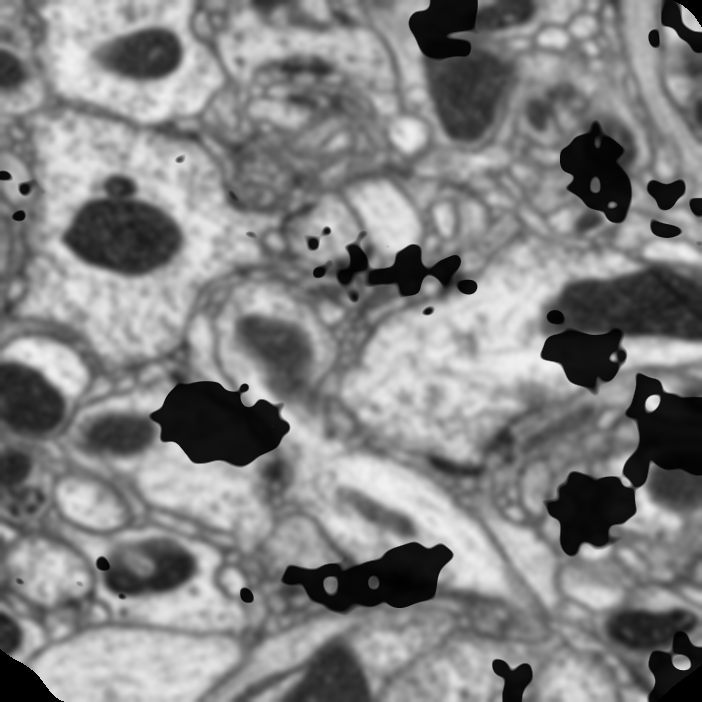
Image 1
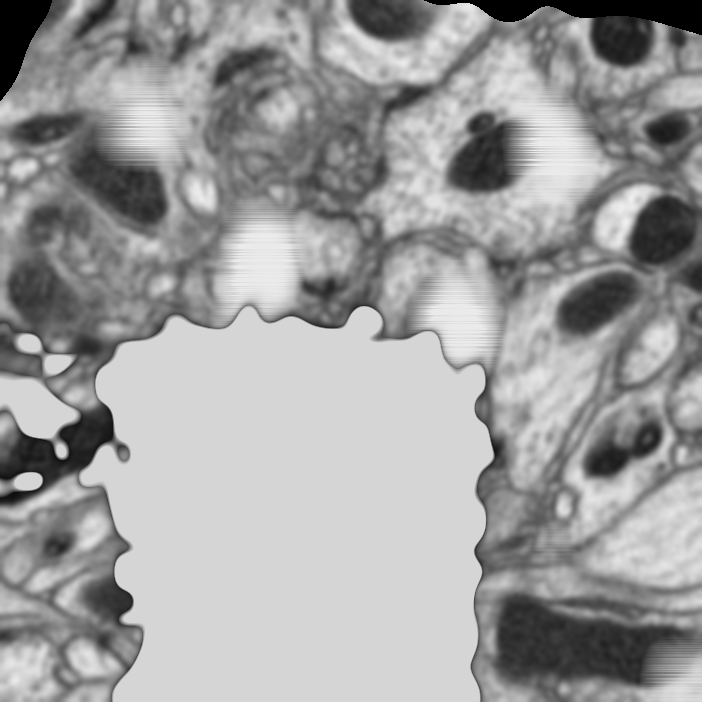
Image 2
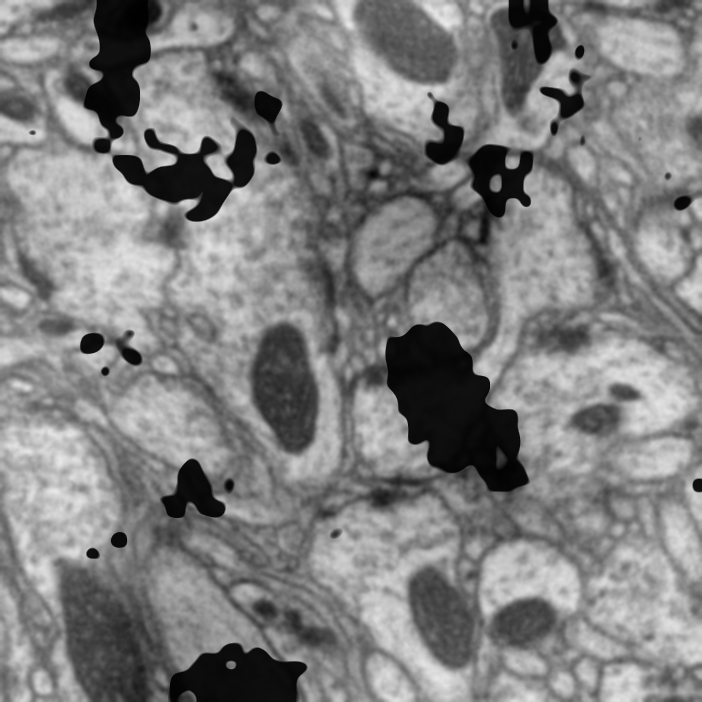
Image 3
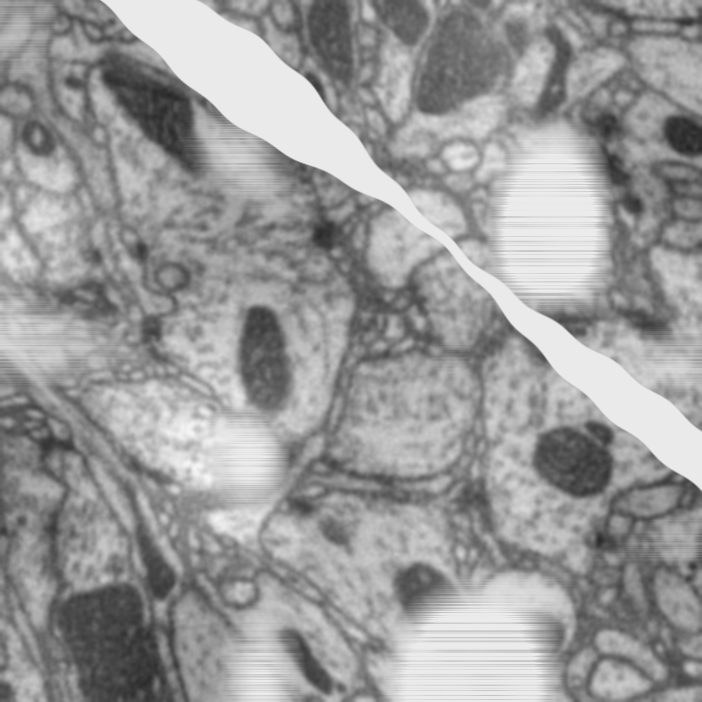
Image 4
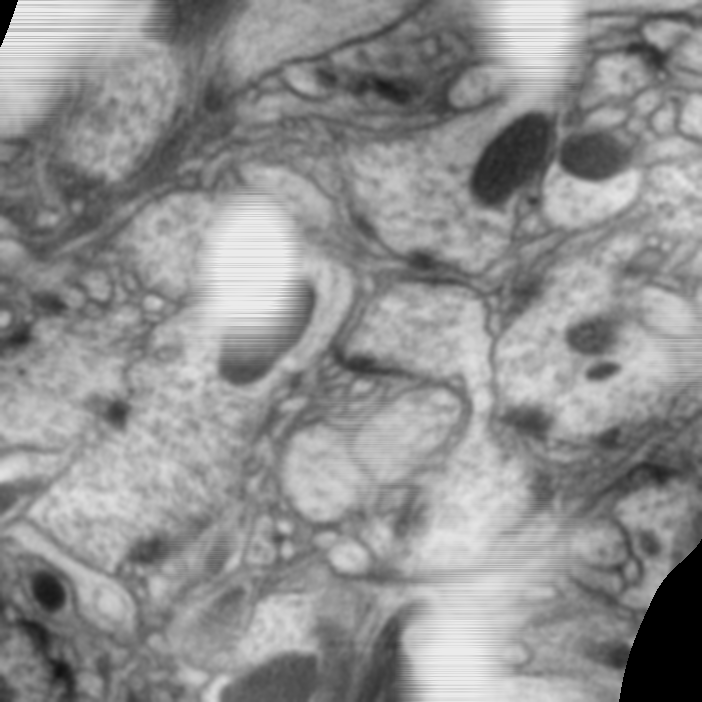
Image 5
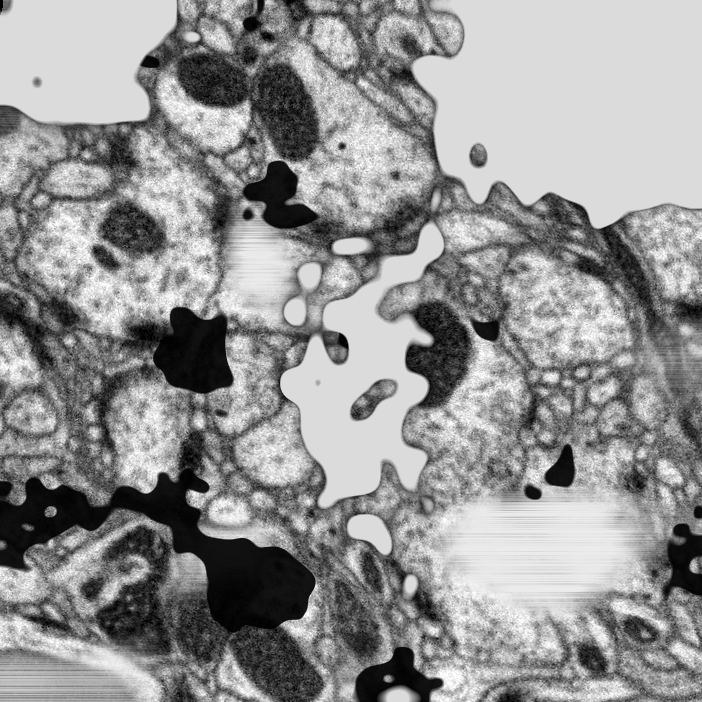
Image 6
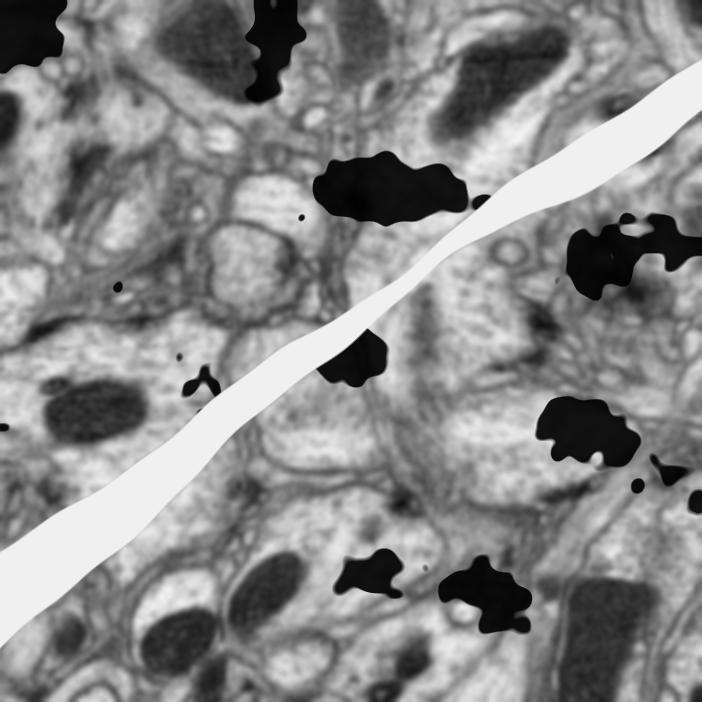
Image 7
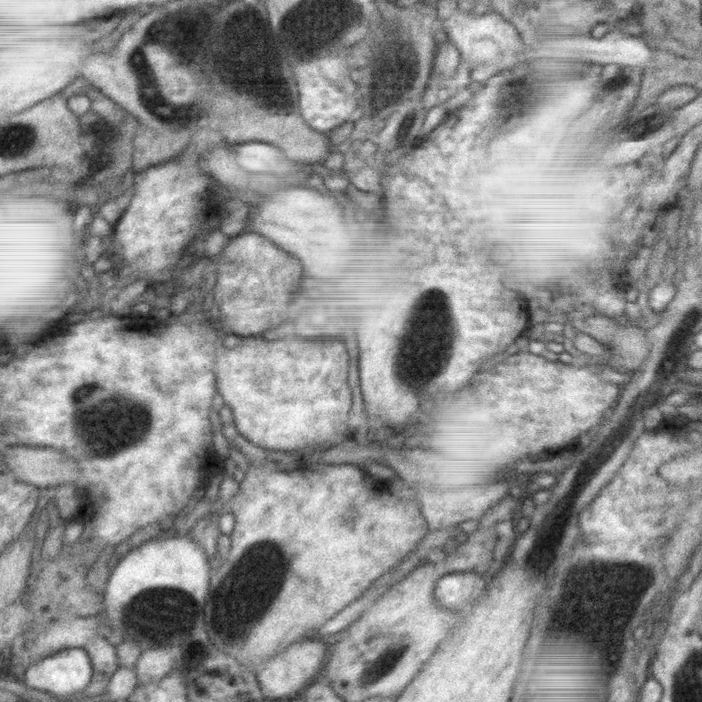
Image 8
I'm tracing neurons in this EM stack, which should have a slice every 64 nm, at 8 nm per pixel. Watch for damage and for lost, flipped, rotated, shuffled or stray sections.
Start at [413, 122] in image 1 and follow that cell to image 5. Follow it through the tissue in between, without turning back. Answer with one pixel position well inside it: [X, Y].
[346, 555]

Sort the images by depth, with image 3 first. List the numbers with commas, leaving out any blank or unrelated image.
3, 5, 6, 8, 4, 7, 2, 1

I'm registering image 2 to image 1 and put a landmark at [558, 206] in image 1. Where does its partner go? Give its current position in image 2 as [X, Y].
[105, 316]

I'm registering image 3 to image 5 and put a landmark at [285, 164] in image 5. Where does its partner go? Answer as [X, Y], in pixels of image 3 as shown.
[252, 525]

